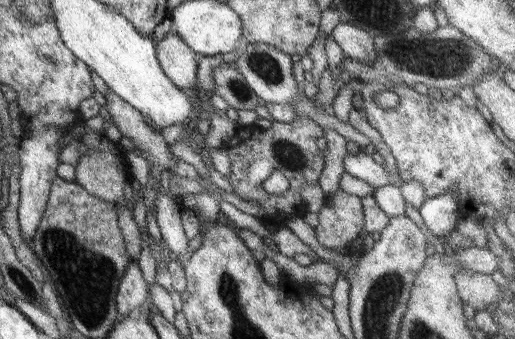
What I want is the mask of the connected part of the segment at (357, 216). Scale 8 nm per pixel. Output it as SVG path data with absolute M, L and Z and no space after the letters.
M341 189L329 199L324 201L323 207L317 212L318 222L314 228L315 240L323 248L336 251L350 250L355 243L356 237L363 226L363 213L361 210L361 198L347 194Z

